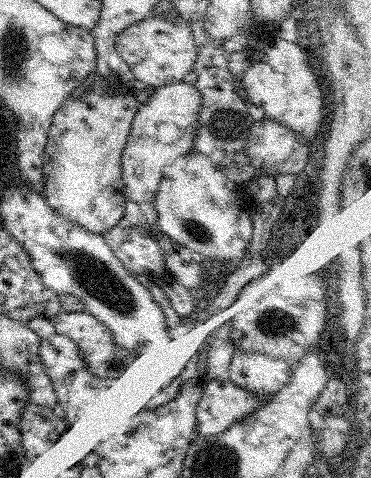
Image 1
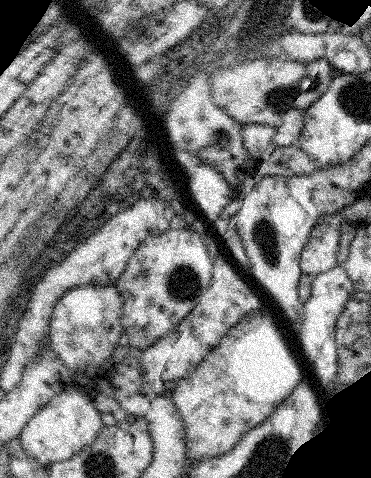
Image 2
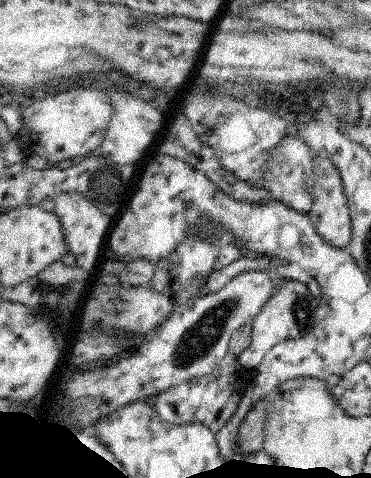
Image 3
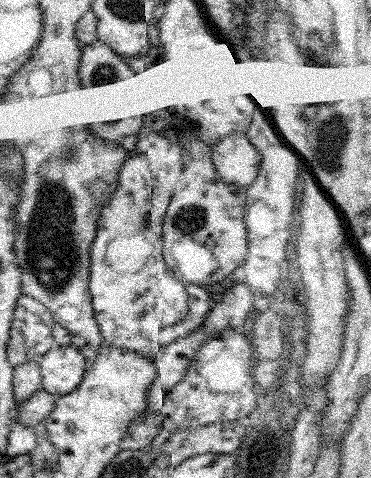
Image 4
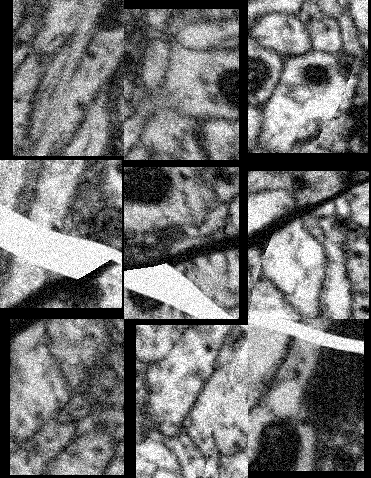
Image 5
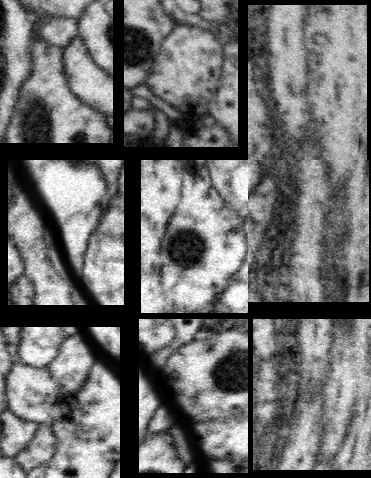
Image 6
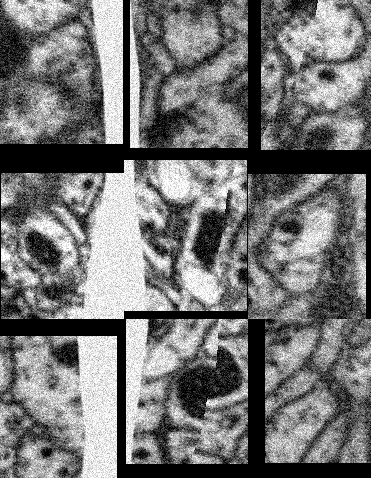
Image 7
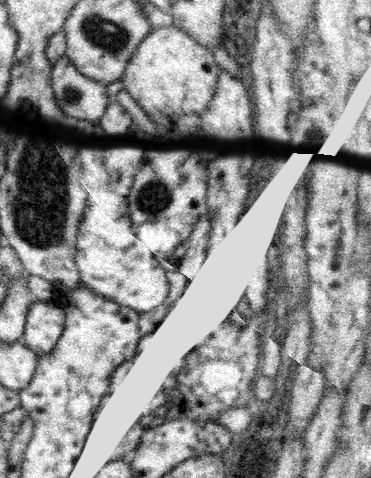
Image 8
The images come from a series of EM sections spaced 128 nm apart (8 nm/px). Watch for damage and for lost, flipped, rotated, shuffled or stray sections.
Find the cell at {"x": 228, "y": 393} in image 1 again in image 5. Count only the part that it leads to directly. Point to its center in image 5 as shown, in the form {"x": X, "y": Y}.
{"x": 227, "y": 145}

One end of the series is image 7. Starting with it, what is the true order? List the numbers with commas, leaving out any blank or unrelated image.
7, 3, 1, 5, 2, 6, 8, 4

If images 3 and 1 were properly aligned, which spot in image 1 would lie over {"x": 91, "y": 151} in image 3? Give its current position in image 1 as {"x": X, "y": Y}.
{"x": 259, "y": 106}

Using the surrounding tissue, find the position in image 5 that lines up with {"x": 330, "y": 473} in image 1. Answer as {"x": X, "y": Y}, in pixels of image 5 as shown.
{"x": 129, "y": 35}

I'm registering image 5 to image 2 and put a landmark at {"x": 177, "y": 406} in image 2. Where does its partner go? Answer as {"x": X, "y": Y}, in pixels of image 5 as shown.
{"x": 192, "y": 435}

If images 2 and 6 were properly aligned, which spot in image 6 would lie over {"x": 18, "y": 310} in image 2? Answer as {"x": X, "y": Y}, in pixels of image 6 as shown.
{"x": 287, "y": 157}

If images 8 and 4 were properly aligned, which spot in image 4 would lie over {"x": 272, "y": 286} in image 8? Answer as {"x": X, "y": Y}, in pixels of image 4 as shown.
{"x": 293, "y": 287}

